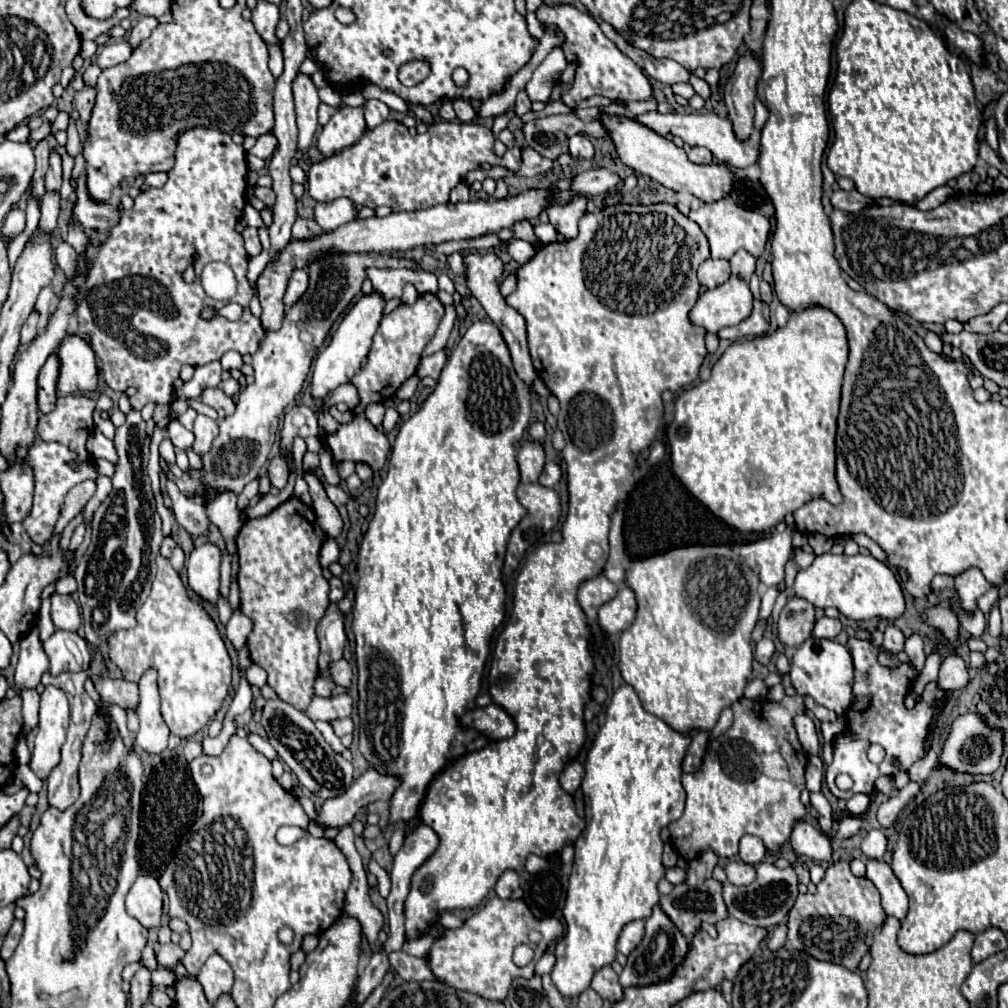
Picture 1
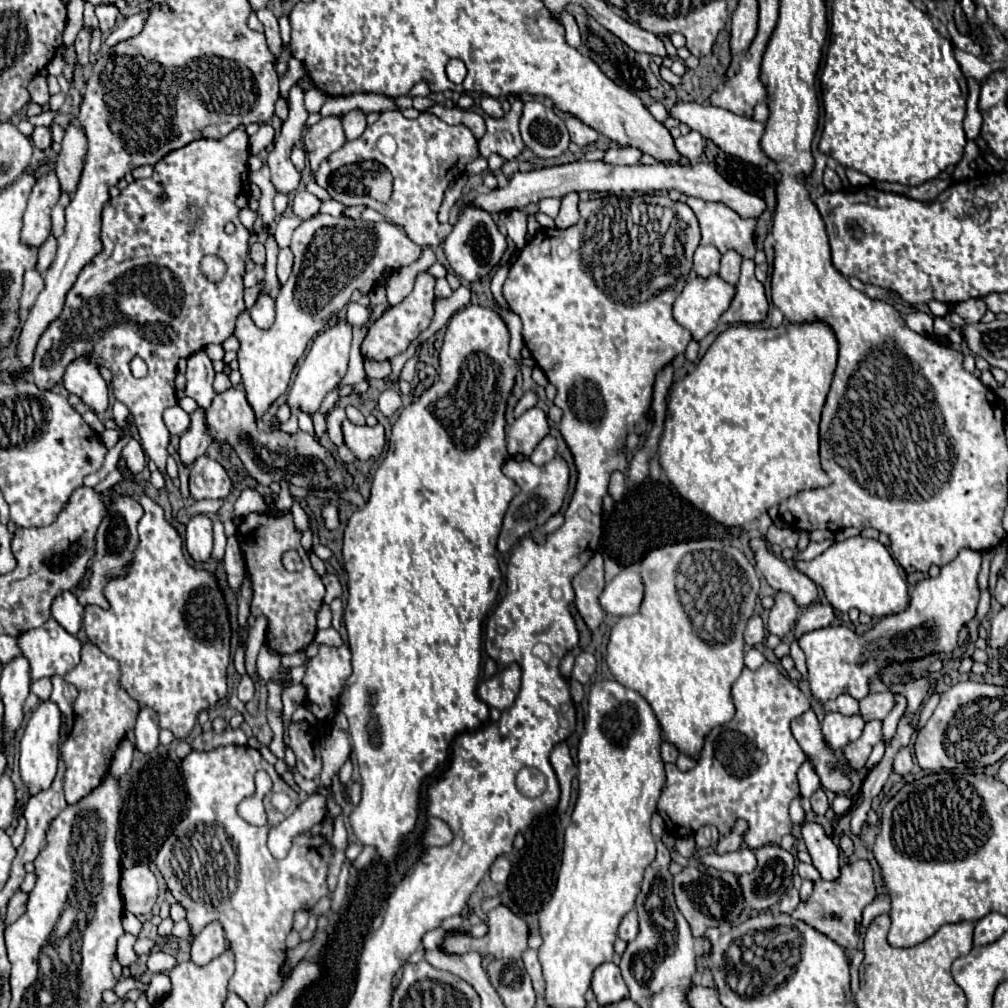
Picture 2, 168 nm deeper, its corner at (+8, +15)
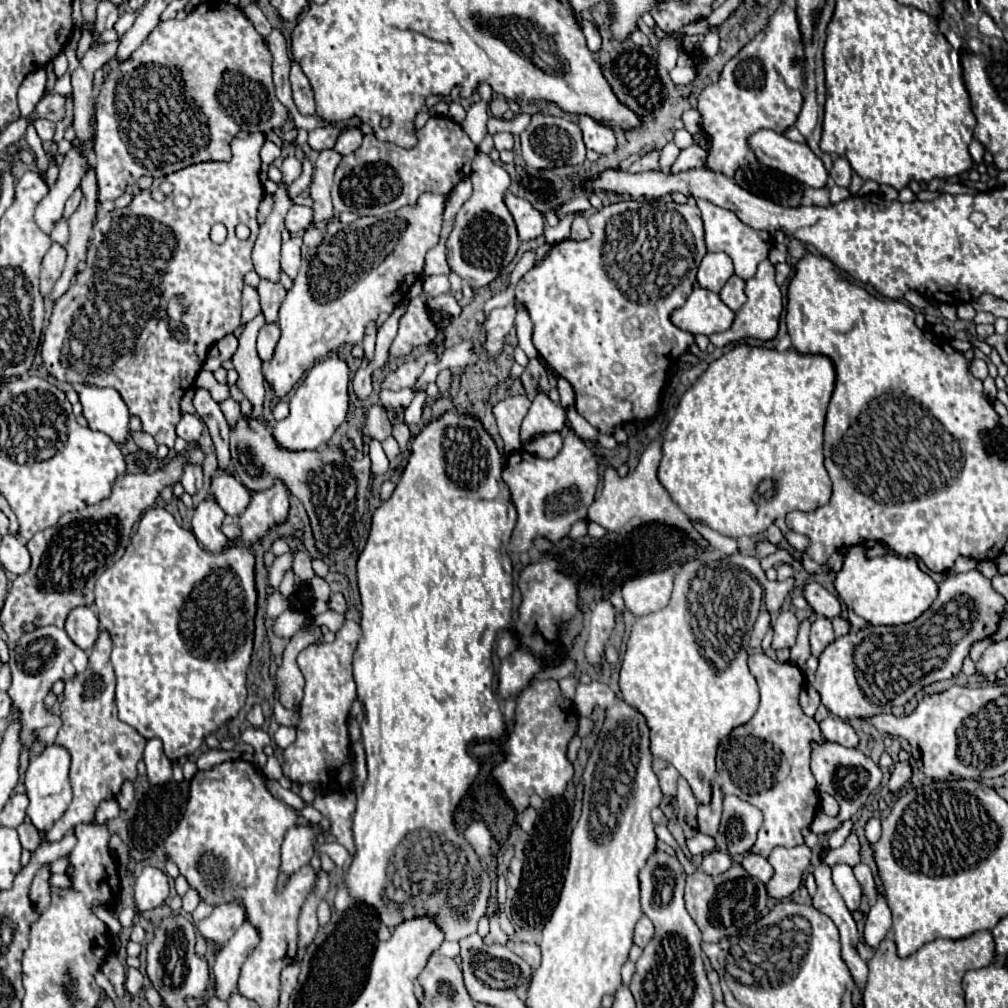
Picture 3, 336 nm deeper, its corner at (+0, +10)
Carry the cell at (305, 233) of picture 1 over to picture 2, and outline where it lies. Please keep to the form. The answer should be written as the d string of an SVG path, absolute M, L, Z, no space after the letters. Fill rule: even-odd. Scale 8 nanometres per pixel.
M328 214L304 220L304 224L292 234L290 248L294 252L294 270L292 270L290 278L286 280L286 284L282 284L280 294L276 298L276 322L272 324L272 328L258 330L258 334L242 338L242 336L238 336L238 318L236 318L234 336L240 340L240 348L236 352L238 364L240 364L240 374L242 374L242 382L244 382L250 406L254 408L258 418L270 408L270 404L278 396L282 396L288 390L294 366L302 358L308 342L312 342L312 338L316 334L326 330L326 324L330 322L332 314L340 312L350 302L352 292L358 290L362 294L368 294L376 286L376 282L384 270L396 272L396 270L412 264L414 260L418 260L418 256L422 252L420 246L416 246L412 240L408 240L400 232L400 228L388 220L364 222L364 220L352 220L352 218L342 218L342 216L334 220L334 216L328 216ZM304 284L332 284L332 290L326 290L326 288L318 290L318 288L310 288Z

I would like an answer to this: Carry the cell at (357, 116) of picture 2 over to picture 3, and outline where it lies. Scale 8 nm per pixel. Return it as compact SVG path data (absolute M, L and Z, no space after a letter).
M358 127L348 129L348 131L344 131L344 133L338 137L334 149L336 149L338 153L342 153L342 155L348 155L348 153L356 151L356 149L362 145L362 139L364 139L364 133L362 133Z

